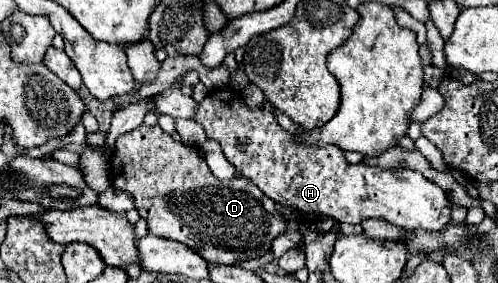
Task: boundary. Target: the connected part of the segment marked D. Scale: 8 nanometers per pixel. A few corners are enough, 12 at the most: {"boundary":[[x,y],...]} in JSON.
{"boundary":[[140,125],[112,185],[148,233],[210,263],[260,257],[286,229],[246,177]]}

